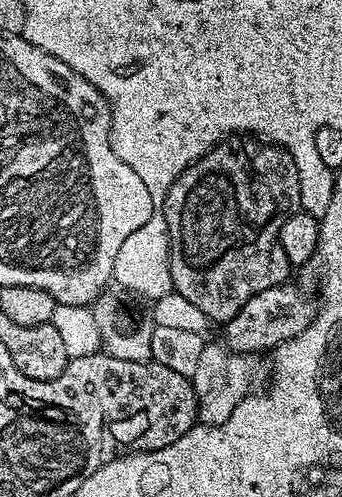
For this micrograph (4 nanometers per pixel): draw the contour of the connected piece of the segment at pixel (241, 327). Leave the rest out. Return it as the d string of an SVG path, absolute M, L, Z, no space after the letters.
M282 285L263 289L263 293L255 293L235 317L224 324L223 331L229 340L227 346L230 351L243 354L257 355L266 351L272 352L280 343L291 341L303 333L311 325L315 314L315 303L308 299L297 287Z

